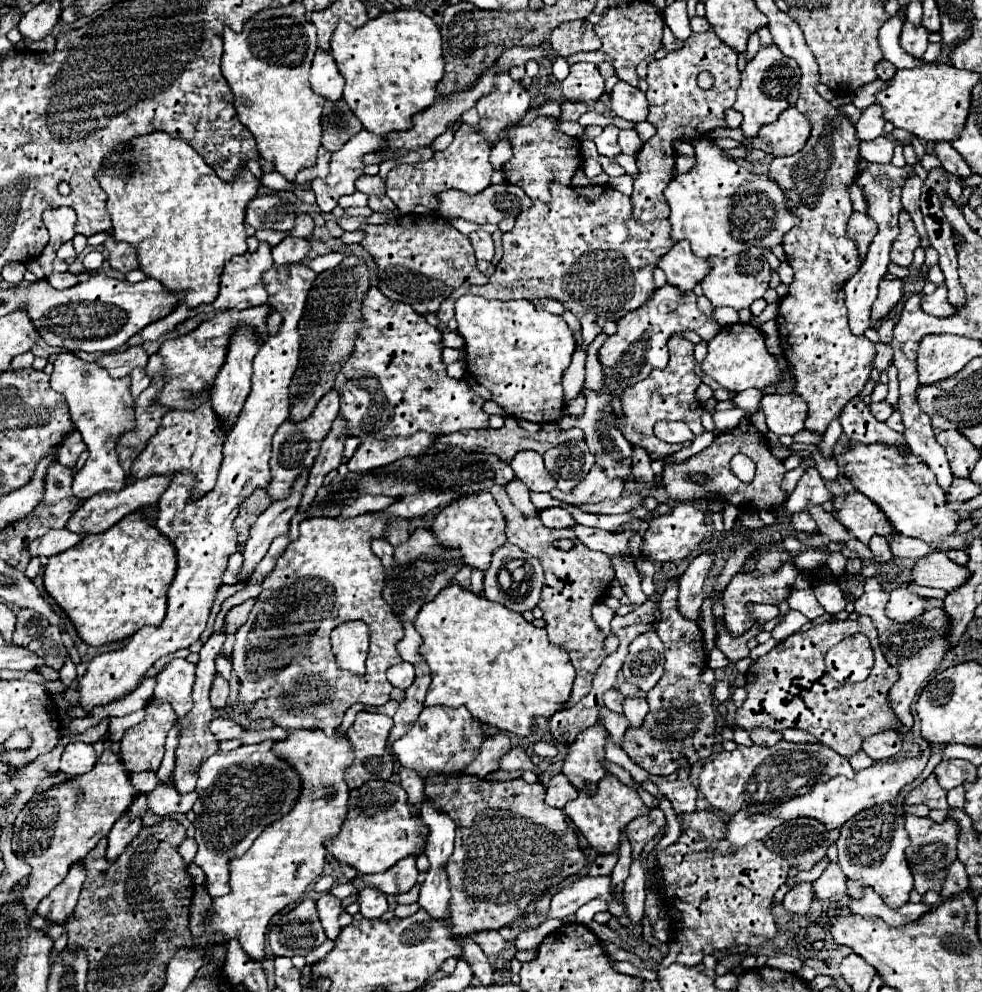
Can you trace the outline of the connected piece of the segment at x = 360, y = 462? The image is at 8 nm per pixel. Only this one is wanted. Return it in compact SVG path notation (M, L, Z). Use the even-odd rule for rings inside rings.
M423 431L409 437L395 439L365 439L361 441L355 455L349 459L349 471L357 475L367 475L379 467L387 467L403 457L415 457L433 445L435 437Z

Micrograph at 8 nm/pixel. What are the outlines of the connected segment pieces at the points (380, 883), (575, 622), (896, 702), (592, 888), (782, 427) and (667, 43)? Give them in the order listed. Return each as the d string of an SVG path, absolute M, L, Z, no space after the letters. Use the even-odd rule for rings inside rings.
M409 855L407 859L401 859L401 863L391 867L391 871L385 871L379 875L359 875L359 879L363 883L375 885L381 893L395 897L395 895L407 893L417 883L419 871L415 867L415 861L417 861L417 857Z
M499 485L499 487L491 487L491 495L493 495L495 501L499 503L499 507L503 509L506 525L507 521L509 521L509 527L507 527L509 543L517 545L519 549L527 551L529 555L535 555L535 557L543 563L543 569L545 569L545 587L543 587L543 591L541 591L539 607L541 607L541 611L543 611L543 619L545 619L545 623L547 623L545 629L547 629L547 633L549 633L551 643L565 647L565 651L569 653L571 663L573 663L573 667L575 667L575 671L577 671L577 677L575 677L575 683L573 683L573 691L571 691L571 699L569 699L569 703L567 703L567 705L571 707L571 705L575 705L577 701L581 701L581 699L587 695L587 691L591 689L591 681L593 681L593 675L595 675L597 667L599 667L601 661L607 657L607 651L605 651L605 645L603 645L605 633L601 633L601 629L599 629L599 627L595 625L595 621L591 619L591 607L593 607L595 601L601 599L601 595L605 593L607 585L613 581L611 559L609 559L609 555L603 555L601 551L591 551L591 549L587 549L583 543L579 543L579 539L575 537L575 533L573 533L571 529L563 529L563 531L559 531L559 529L547 529L547 527L543 527L543 523L541 523L539 517L533 517L533 521L531 521L531 519L525 521L525 517L521 515L521 511L509 501L505 487L501 487L501 485ZM527 525L529 525L529 537L533 535L533 543L531 543L531 541L529 541L529 543L523 541L523 539L525 539L525 533L527 533ZM559 537L571 537L571 539L575 541L575 547L573 547L571 551L555 549L555 547L553 547L553 541L559 539Z
M883 589L881 591L867 591L855 601L855 611L859 615L867 615L875 621L875 627L879 631L879 641L883 647L883 655L893 667L899 669L901 677L889 691L889 707L893 709L895 717L901 723L899 731L907 733L913 727L911 703L913 703L913 697L915 697L919 685L927 679L927 675L931 671L937 669L937 665L947 655L947 615L943 615L941 607L927 609L927 615L923 615L923 619L919 619L919 623L907 623L907 627L903 627L899 623L891 623L885 617L885 605L887 605L888 600L889 593Z
M581 877L573 881L569 887L563 887L559 893L553 895L549 903L547 919L565 919L573 915L581 905L589 903L591 899L613 901L611 895L611 879L609 877Z
M795 393L763 395L761 409L767 417L769 431L775 435L795 435L807 419L807 403Z
M667 26L663 28L662 43L665 50L669 52L679 50L683 46L683 43L678 40L671 31L669 31L669 28Z

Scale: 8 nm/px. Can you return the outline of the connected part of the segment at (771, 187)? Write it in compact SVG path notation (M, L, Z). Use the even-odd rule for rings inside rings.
M707 137L691 139L691 145L695 149L697 167L685 175L675 175L671 185L665 189L665 199L671 207L669 221L673 225L673 243L687 239L693 253L699 257L731 257L751 245L772 250L775 245L782 244L785 233L799 223L799 218L786 210L787 195L783 195L781 187L777 187L777 183L771 181L767 175L749 173L733 159L727 159L723 155L723 149L713 145ZM751 195L765 197L775 209L774 217L774 210L770 206L765 208L764 215L771 222L771 227L763 231L759 239L755 239L755 235L749 235L757 221L757 215L753 215L753 207L751 211L747 209Z

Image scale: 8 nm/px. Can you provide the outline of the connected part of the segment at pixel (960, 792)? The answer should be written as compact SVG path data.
M963 787L951 789L949 795L947 795L947 799L949 799L949 805L951 805L953 809L963 809L963 807L965 807L965 789L963 789Z

